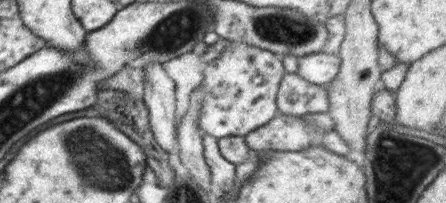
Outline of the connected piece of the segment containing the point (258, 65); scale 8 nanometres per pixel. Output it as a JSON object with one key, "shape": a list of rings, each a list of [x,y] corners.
{"shape":[[[228,41],[220,52],[217,52],[205,59],[203,81],[199,86],[202,97],[202,107],[200,107],[200,119],[198,126],[202,132],[208,133],[216,138],[227,136],[246,136],[249,132],[264,126],[270,122],[272,117],[278,114],[277,94],[282,77],[285,75],[282,65],[283,56],[252,46],[246,42]]]}

